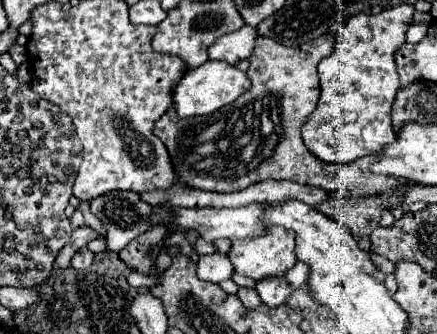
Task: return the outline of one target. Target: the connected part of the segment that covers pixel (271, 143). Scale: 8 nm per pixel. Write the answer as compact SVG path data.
M331 34L299 48L289 48L273 38L259 36L249 58L251 66L247 74L253 84L247 94L207 116L179 118L175 108L169 108L155 122L153 134L165 144L177 178L187 186L215 192L237 192L269 178L293 180L333 194L349 192L357 198L407 184L407 178L373 174L369 170L369 166L377 162L373 156L363 156L351 164L327 164L305 148L301 128L317 108L321 92L317 64L331 54L333 46L335 36Z

